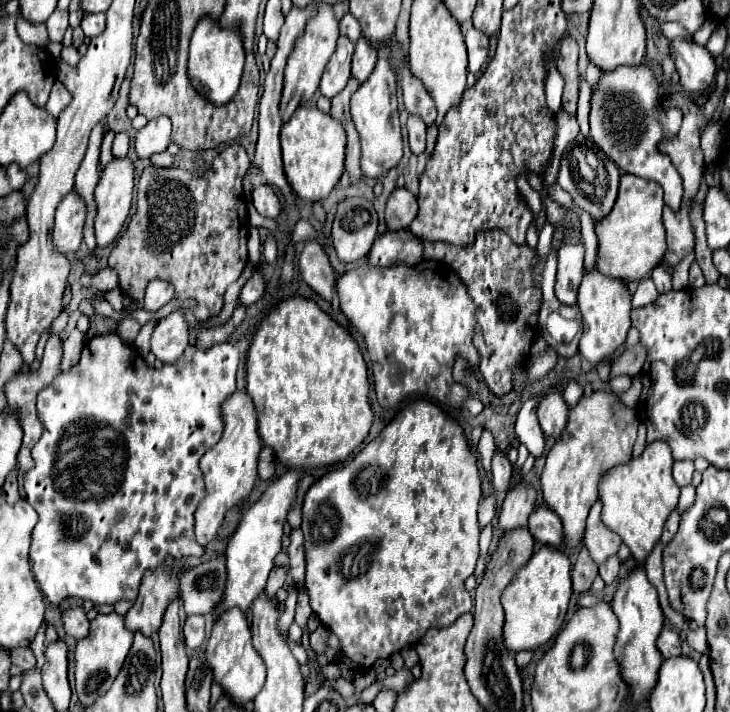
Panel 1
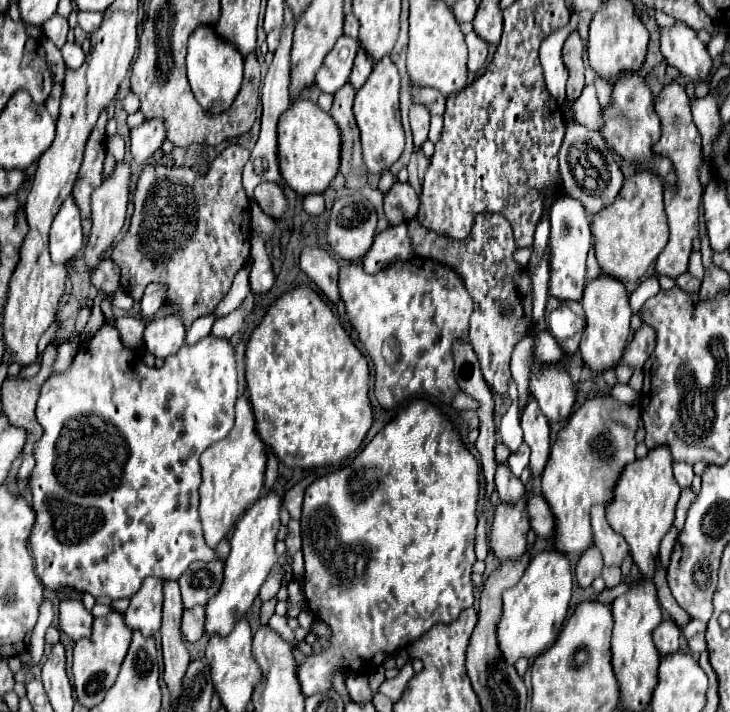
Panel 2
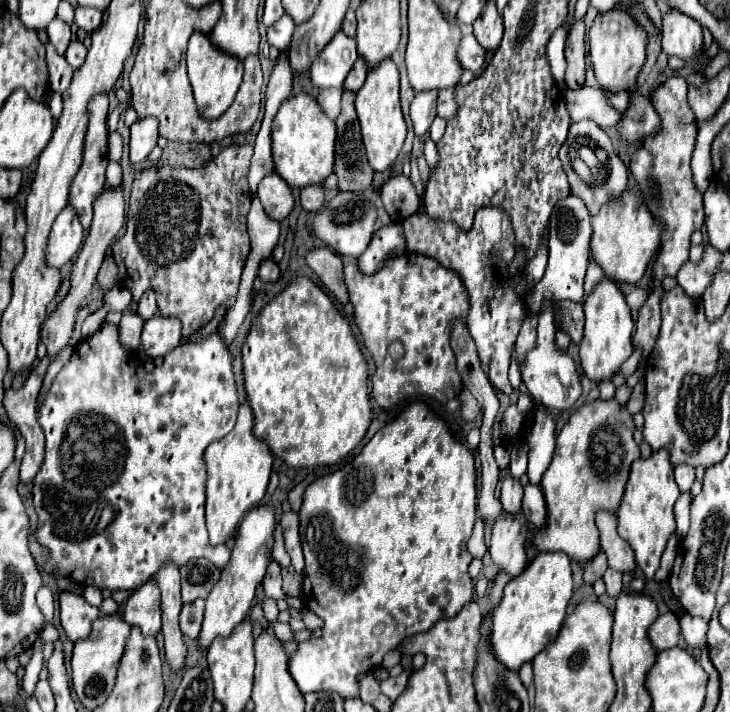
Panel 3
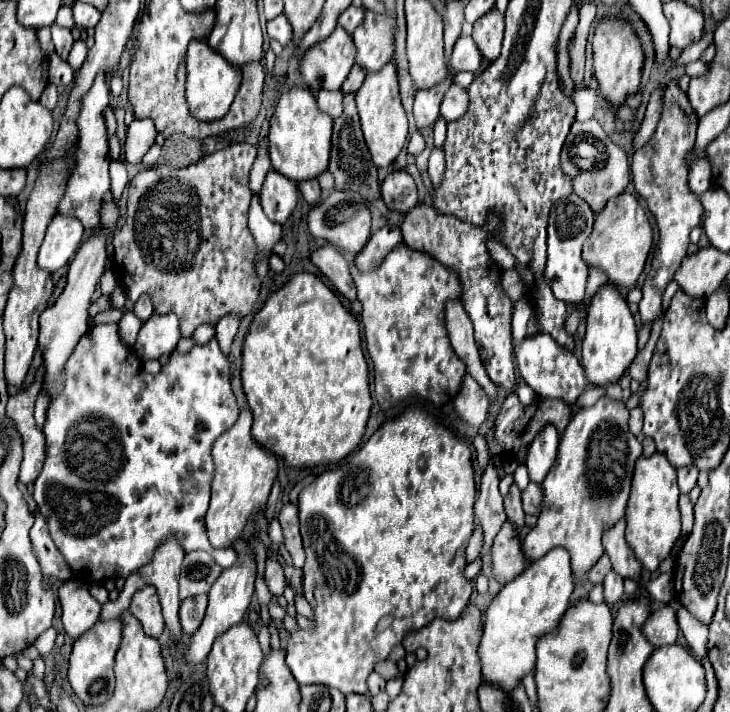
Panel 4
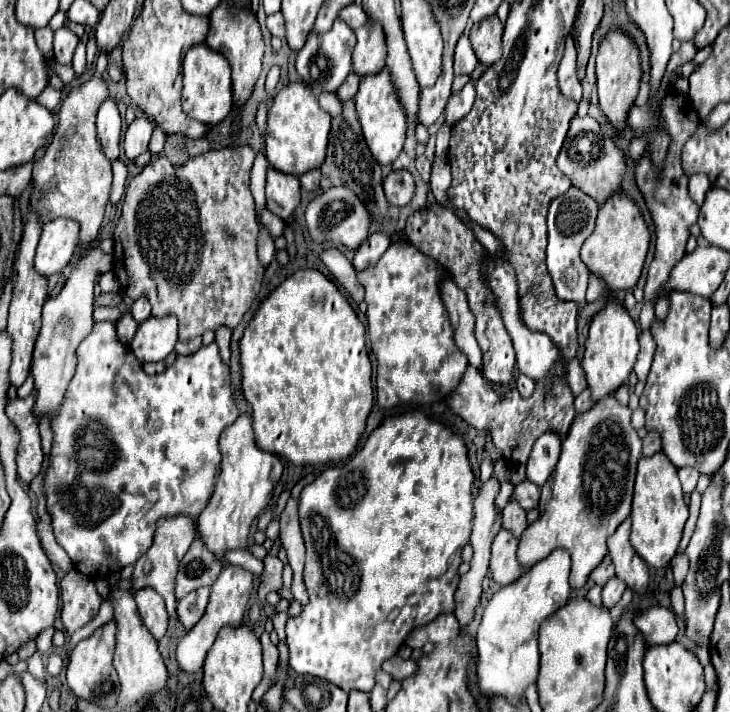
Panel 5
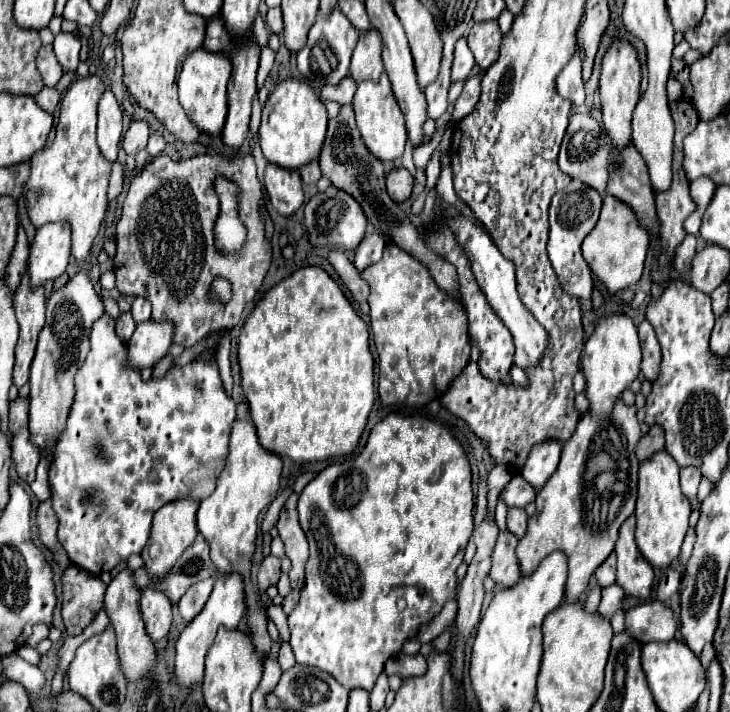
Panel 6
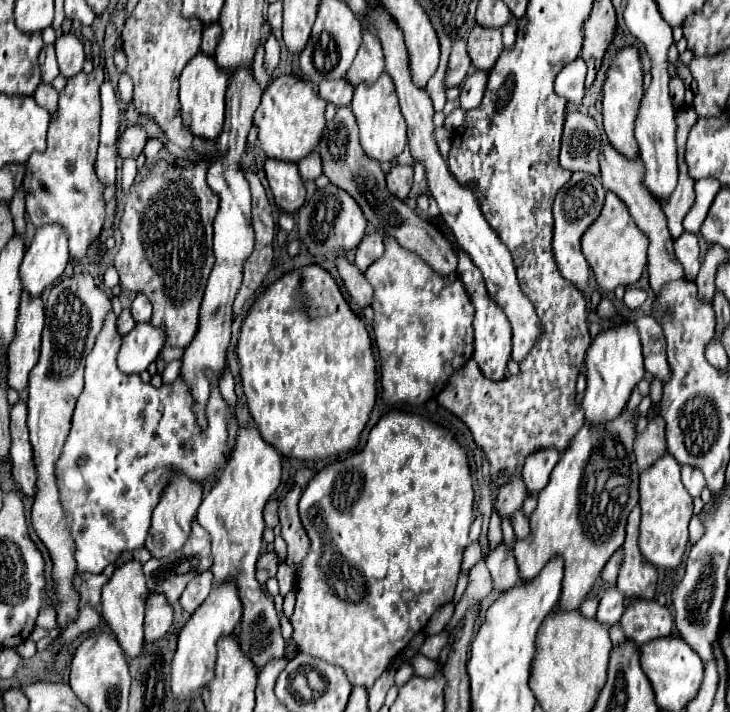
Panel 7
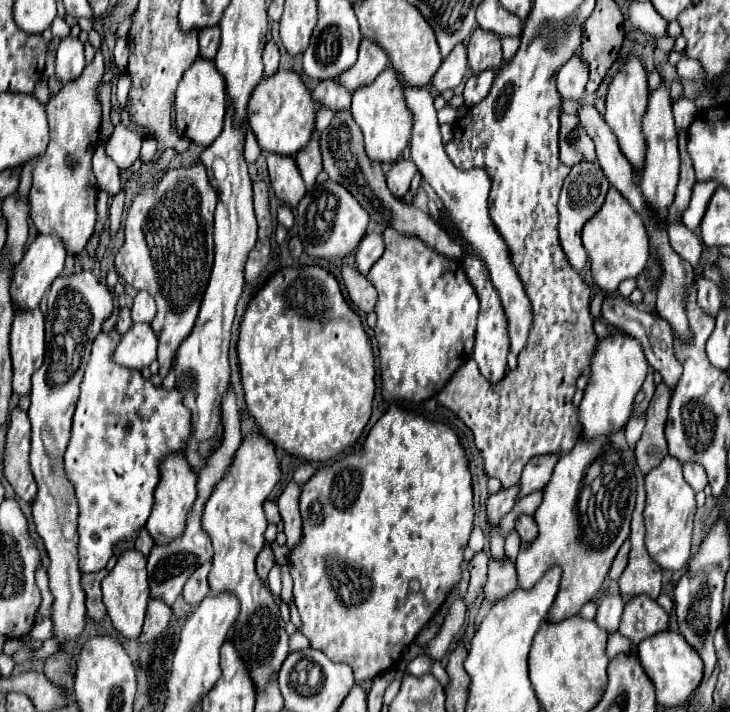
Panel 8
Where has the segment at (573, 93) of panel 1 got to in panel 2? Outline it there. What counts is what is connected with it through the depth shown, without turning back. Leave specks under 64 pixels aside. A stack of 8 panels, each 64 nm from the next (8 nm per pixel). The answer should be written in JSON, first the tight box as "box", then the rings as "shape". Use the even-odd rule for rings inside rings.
{"box":[562,30,584,100],"shape":[[[574,30],[562,48],[562,60],[568,70],[568,84],[566,84],[566,98],[576,100],[584,88],[584,64],[582,64],[582,48],[584,42],[580,40],[578,32]]]}

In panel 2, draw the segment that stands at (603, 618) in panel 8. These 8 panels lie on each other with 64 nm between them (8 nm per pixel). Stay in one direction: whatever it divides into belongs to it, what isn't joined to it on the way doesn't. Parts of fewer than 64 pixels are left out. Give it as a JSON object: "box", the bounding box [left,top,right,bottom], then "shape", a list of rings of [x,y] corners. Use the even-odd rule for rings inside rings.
{"box":[602,566,622,588],"shape":[[[604,566],[604,570],[602,570],[602,578],[604,578],[604,582],[606,582],[608,588],[614,588],[614,586],[620,584],[620,580],[622,580],[622,572],[620,572],[618,566]]]}

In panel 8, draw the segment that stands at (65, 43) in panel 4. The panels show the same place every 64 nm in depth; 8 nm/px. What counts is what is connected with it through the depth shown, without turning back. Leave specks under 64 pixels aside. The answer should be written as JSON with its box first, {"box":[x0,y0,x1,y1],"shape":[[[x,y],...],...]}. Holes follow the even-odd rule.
{"box":[56,36,86,84],"shape":[[[66,36],[60,46],[58,46],[58,54],[56,54],[56,76],[60,78],[62,84],[74,80],[76,76],[80,76],[80,72],[84,70],[86,62],[84,62],[84,46],[78,38]]]}

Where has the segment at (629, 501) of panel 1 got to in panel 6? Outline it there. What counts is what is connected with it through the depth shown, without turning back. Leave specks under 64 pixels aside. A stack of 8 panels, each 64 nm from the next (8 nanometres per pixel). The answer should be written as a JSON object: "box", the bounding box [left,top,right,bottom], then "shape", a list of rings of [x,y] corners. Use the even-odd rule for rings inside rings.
{"box":[636,450,690,568],"shape":[[[660,450],[650,460],[640,464],[638,472],[638,500],[636,500],[636,544],[640,554],[656,568],[670,566],[680,554],[680,546],[684,542],[688,530],[690,502],[680,490],[678,480],[678,464],[668,456],[668,452]]]}

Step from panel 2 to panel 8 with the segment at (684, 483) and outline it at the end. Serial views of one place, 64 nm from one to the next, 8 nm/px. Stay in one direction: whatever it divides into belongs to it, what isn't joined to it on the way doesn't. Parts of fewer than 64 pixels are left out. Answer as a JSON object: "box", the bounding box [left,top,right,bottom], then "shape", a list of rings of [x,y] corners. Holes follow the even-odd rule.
{"box":[684,464,706,492],"shape":[[[684,464],[684,480],[694,488],[694,492],[702,492],[706,482],[706,472],[700,464]]]}

